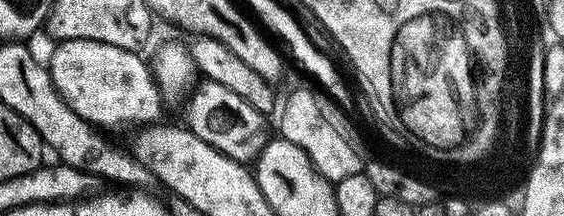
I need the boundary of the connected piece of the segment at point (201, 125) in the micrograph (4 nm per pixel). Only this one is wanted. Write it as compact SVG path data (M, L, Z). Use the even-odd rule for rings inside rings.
M209 81L203 84L198 96L191 101L190 108L186 111L185 122L190 131L196 137L200 137L200 141L208 141L212 149L232 157L237 163L253 164L268 142L267 116L261 111L252 109L252 105L244 101L244 97L236 97L232 89L224 89L224 85Z

